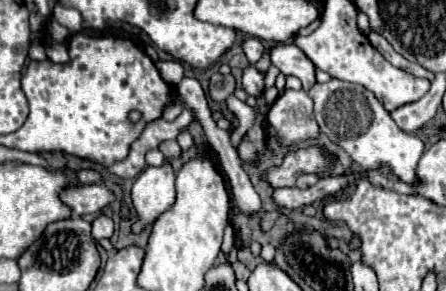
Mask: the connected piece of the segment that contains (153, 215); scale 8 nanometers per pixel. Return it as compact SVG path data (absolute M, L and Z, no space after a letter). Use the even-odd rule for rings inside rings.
M170 162L160 168L146 166L132 186L132 204L138 220L132 224L132 232L140 234L146 226L154 224L160 214L172 208L174 194L174 172Z

